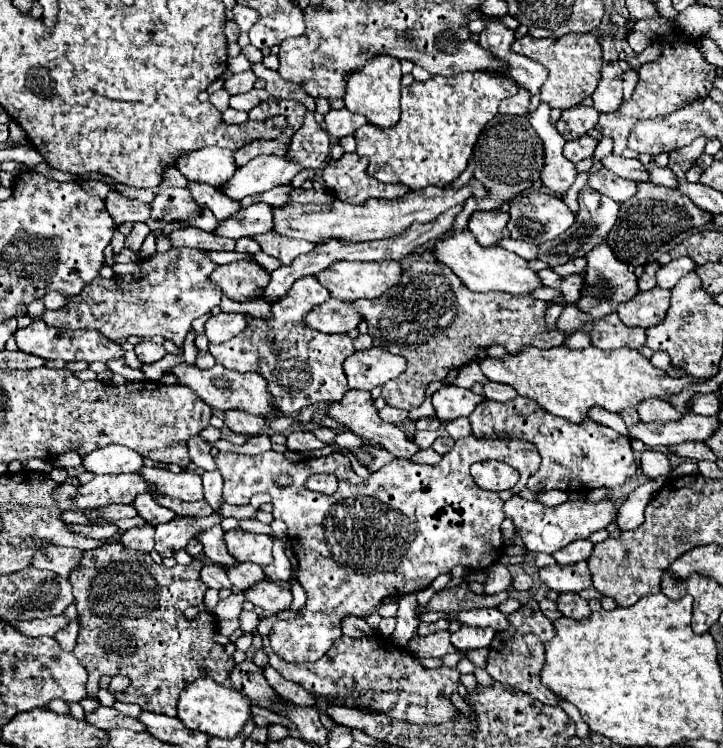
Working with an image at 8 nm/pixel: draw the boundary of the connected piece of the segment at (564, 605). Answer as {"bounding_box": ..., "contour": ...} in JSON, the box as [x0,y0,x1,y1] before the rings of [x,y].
{"bounding_box":[556,592,592,620],"contour":[[[572,592],[560,594],[560,598],[558,598],[556,604],[558,604],[558,610],[560,610],[566,618],[584,620],[584,618],[588,618],[588,616],[592,614],[588,602],[586,602],[584,598],[580,598],[578,594],[572,594]]]}

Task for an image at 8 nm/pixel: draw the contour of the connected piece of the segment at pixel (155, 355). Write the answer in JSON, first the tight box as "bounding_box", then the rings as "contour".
{"bounding_box":[134,342,166,364],"contour":[[[152,342],[138,344],[134,350],[136,350],[138,358],[140,358],[142,362],[146,362],[146,364],[150,364],[150,362],[156,362],[156,360],[160,360],[160,358],[164,358],[164,356],[166,356],[166,350],[164,350],[164,346],[162,346],[162,344],[152,344]]]}

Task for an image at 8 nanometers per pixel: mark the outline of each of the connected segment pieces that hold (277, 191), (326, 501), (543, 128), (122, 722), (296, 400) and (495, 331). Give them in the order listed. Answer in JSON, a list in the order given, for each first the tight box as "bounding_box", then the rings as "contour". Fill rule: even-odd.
[{"bounding_box":[240,184,294,206],"contour":[[[284,184],[280,188],[272,188],[264,194],[258,194],[258,196],[246,196],[240,204],[242,206],[250,206],[254,202],[266,202],[266,204],[274,204],[274,206],[280,206],[280,204],[288,204],[290,202],[290,192],[294,190],[294,186],[290,184]]]},{"bounding_box":[214,436,540,664],"contour":[[[468,436],[468,438],[456,440],[452,452],[444,454],[442,460],[440,460],[438,464],[434,464],[434,466],[416,464],[416,462],[412,462],[412,460],[392,460],[392,462],[388,462],[384,468],[380,468],[380,470],[374,472],[368,480],[360,478],[360,476],[354,472],[350,460],[348,460],[344,454],[340,454],[340,452],[334,452],[334,454],[328,454],[328,456],[322,456],[322,458],[306,458],[306,460],[302,460],[302,462],[298,462],[298,464],[288,462],[280,452],[274,452],[274,450],[262,452],[262,454],[258,454],[258,456],[242,456],[242,454],[232,454],[232,452],[220,452],[214,460],[216,460],[216,466],[218,466],[220,474],[222,474],[222,478],[224,478],[224,492],[222,492],[222,500],[224,500],[224,502],[234,504],[234,506],[246,506],[246,504],[250,504],[250,498],[252,498],[254,494],[258,494],[258,492],[268,492],[268,494],[272,496],[272,504],[274,504],[274,518],[280,518],[280,520],[288,526],[288,538],[290,538],[290,542],[292,542],[292,550],[294,550],[294,554],[296,554],[296,558],[298,558],[298,564],[300,564],[298,580],[300,580],[300,584],[304,586],[304,590],[308,592],[308,602],[306,602],[306,606],[304,606],[304,610],[302,610],[302,616],[304,616],[304,618],[294,618],[294,620],[280,620],[280,622],[276,622],[274,628],[272,628],[272,632],[270,632],[270,638],[272,638],[272,650],[274,650],[274,654],[278,654],[278,656],[280,656],[282,660],[286,660],[286,662],[296,662],[296,664],[320,660],[320,658],[324,656],[324,652],[342,636],[342,620],[344,620],[346,616],[360,616],[360,618],[364,618],[364,616],[376,612],[378,604],[382,604],[382,598],[386,598],[386,596],[396,596],[396,598],[400,598],[400,596],[404,596],[404,594],[424,590],[424,588],[430,586],[430,582],[432,582],[436,576],[448,574],[448,572],[450,572],[454,566],[458,566],[458,564],[464,566],[464,568],[468,568],[468,570],[484,570],[484,568],[494,566],[494,564],[498,562],[498,558],[502,558],[502,554],[504,554],[504,538],[502,538],[502,532],[500,532],[500,522],[502,522],[506,516],[504,516],[502,506],[504,506],[504,502],[506,502],[510,496],[514,496],[514,494],[518,494],[522,488],[526,488],[526,480],[540,468],[540,454],[538,454],[538,450],[536,450],[530,442],[524,442],[524,440],[522,440],[522,442],[520,442],[520,440],[512,442],[512,440],[508,440],[508,438],[502,438],[502,440],[488,440],[488,438],[476,438],[476,436]],[[492,456],[506,456],[506,464],[510,464],[512,468],[516,468],[516,470],[520,472],[520,480],[516,482],[514,488],[510,488],[510,490],[506,490],[506,492],[488,492],[488,490],[482,490],[482,488],[474,482],[474,478],[472,478],[470,472],[468,472],[470,466],[472,466],[474,462],[480,462],[480,460],[490,460]],[[318,472],[332,472],[332,474],[336,474],[338,484],[340,484],[338,490],[336,490],[336,494],[324,496],[324,494],[312,492],[312,490],[308,490],[308,488],[304,486],[306,480],[308,480],[312,474],[318,474]],[[282,474],[292,478],[292,484],[288,484],[286,488],[280,488],[280,486],[274,482],[274,478],[278,478],[278,476],[282,476]]]},{"bounding_box":[528,104,576,194],"contour":[[[540,104],[532,114],[528,114],[528,120],[544,144],[544,168],[540,178],[552,192],[564,194],[576,178],[576,166],[562,154],[566,140],[550,122],[550,106]]]},{"bounding_box":[86,706,146,732],"contour":[[[100,706],[98,710],[94,710],[92,714],[86,714],[86,720],[90,724],[94,724],[100,730],[112,730],[112,728],[128,728],[134,732],[146,732],[144,724],[138,718],[130,718],[124,716],[120,712],[116,712],[114,708],[104,708]]]},{"bounding_box":[208,276,354,416],"contour":[[[304,276],[290,292],[272,304],[272,320],[250,320],[248,328],[218,346],[208,346],[210,354],[224,368],[236,372],[260,372],[268,382],[272,402],[284,416],[296,414],[316,402],[338,402],[350,390],[344,376],[344,360],[352,356],[354,344],[348,334],[322,334],[304,326],[304,314],[330,298],[330,292],[316,280]]]},{"bounding_box":[356,260,566,410],"contour":[[[436,260],[412,262],[402,280],[374,300],[356,300],[356,310],[368,324],[374,346],[400,354],[408,360],[408,368],[396,380],[382,386],[382,398],[390,406],[414,410],[424,400],[424,390],[434,380],[444,380],[450,370],[460,370],[478,358],[478,352],[500,344],[508,354],[522,352],[528,346],[554,348],[566,334],[546,330],[544,314],[548,304],[532,296],[508,296],[504,292],[472,292],[460,284],[460,278]]]}]

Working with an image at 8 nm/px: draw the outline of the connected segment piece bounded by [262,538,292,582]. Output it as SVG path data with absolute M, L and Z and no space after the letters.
M274 538L274 560L272 564L262 568L266 578L272 582L288 582L292 578L292 566L288 556L284 554L284 542Z

